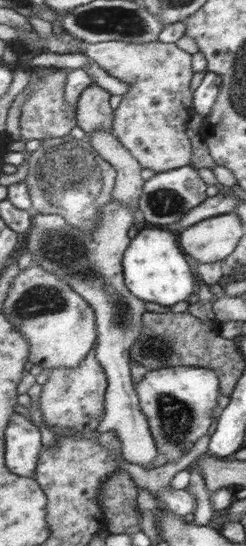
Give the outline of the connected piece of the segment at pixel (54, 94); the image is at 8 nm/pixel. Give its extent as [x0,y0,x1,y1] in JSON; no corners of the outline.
[19,69,79,141]

